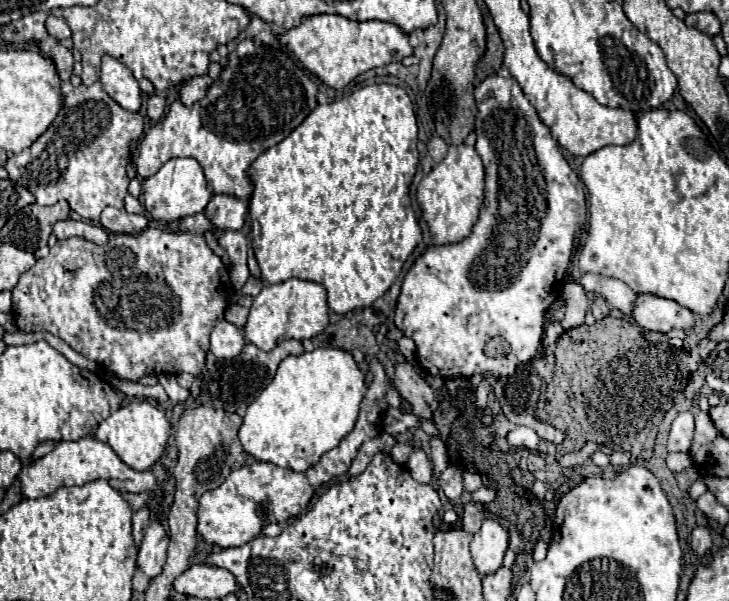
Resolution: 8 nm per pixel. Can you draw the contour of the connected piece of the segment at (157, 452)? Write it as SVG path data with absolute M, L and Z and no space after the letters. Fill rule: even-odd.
M148 400L142 402L130 402L120 406L116 412L112 412L106 420L100 422L96 430L96 438L100 442L106 442L112 446L112 450L118 454L118 458L130 466L132 470L150 470L150 466L162 456L166 442L170 436L170 422L166 420L164 412L150 404Z

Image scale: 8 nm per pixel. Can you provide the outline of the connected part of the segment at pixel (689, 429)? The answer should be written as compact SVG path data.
M682 412L672 424L668 436L668 452L688 452L694 434L694 416L692 412Z

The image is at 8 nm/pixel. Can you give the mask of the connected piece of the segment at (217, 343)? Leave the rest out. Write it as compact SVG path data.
M220 320L210 334L210 352L216 358L234 358L244 348L244 336L240 328L228 320Z

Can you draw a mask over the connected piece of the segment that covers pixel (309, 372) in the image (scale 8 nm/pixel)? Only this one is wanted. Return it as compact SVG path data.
M326 346L300 356L288 356L280 362L274 380L248 406L238 430L242 448L260 462L304 472L352 432L364 392L364 374L354 358L340 348Z

